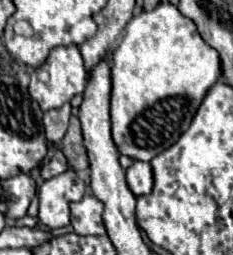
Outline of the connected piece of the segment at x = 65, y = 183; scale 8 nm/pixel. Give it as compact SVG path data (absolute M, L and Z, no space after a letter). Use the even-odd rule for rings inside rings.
M73 168L45 180L37 192L39 220L49 228L69 224L69 204L79 202L87 194L87 184Z

